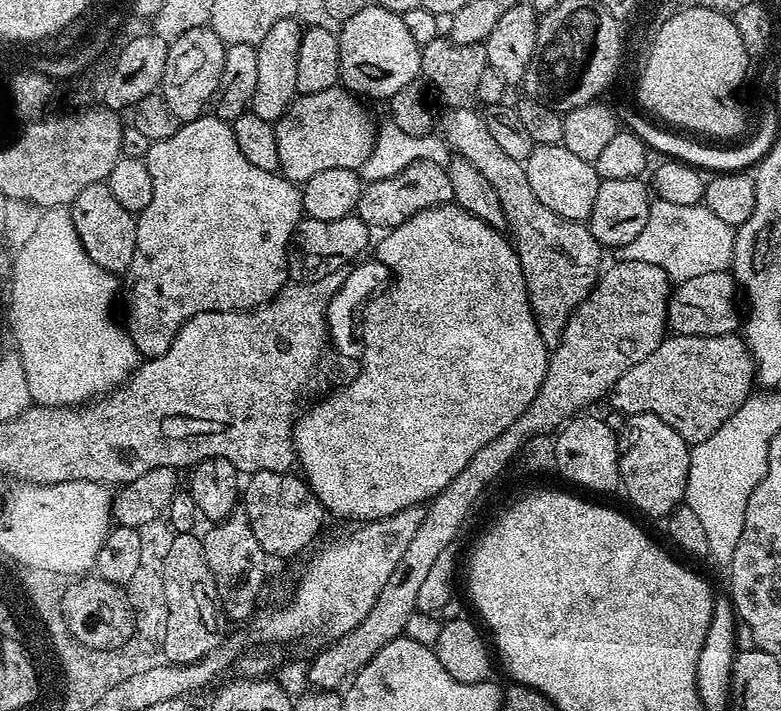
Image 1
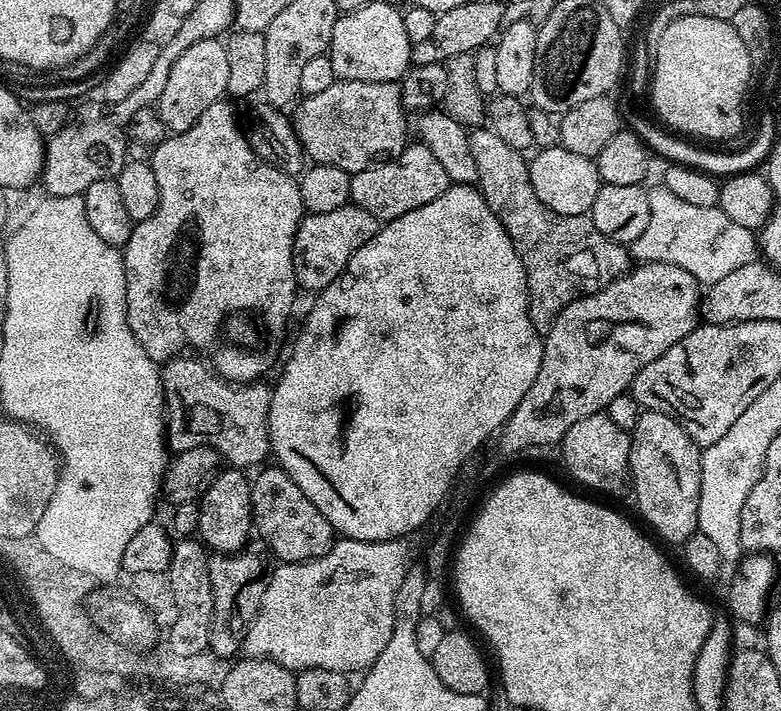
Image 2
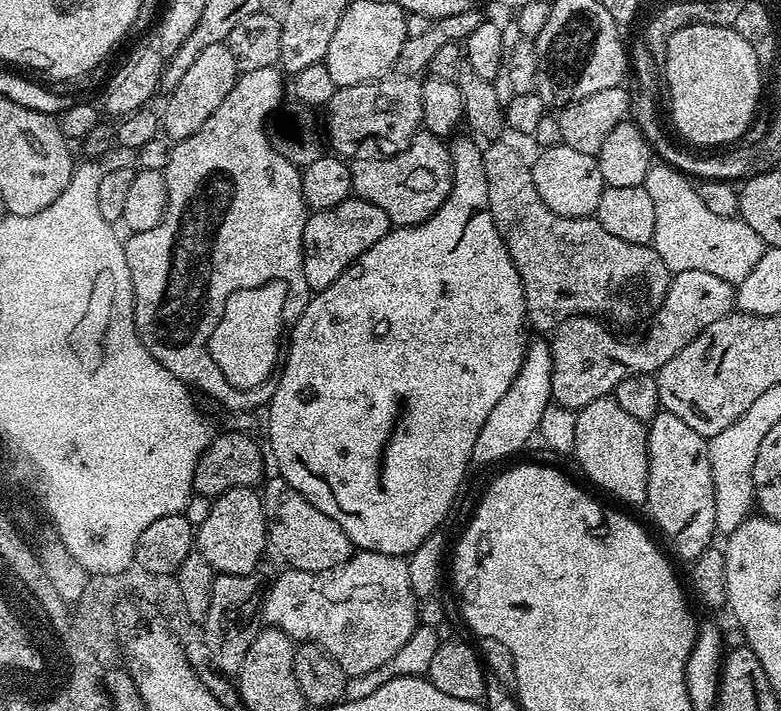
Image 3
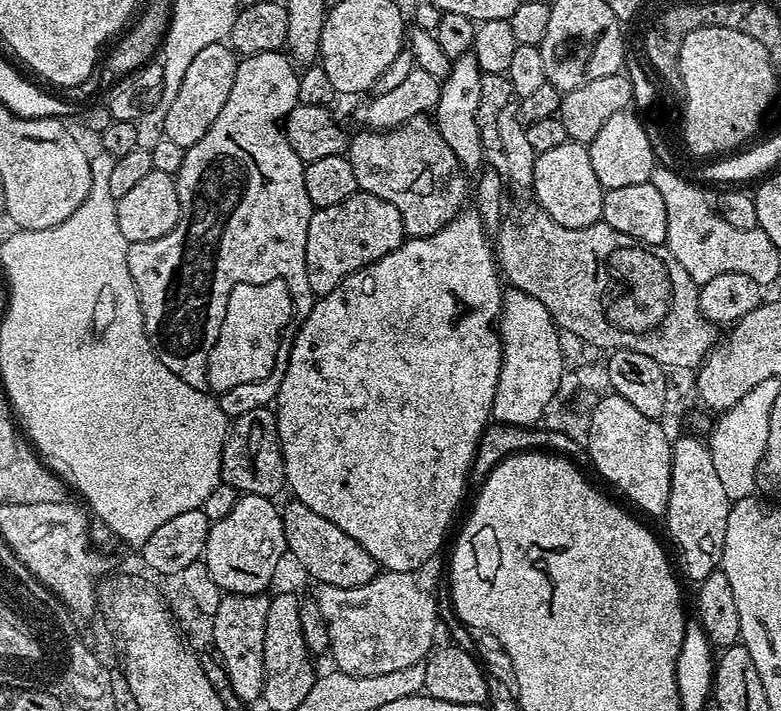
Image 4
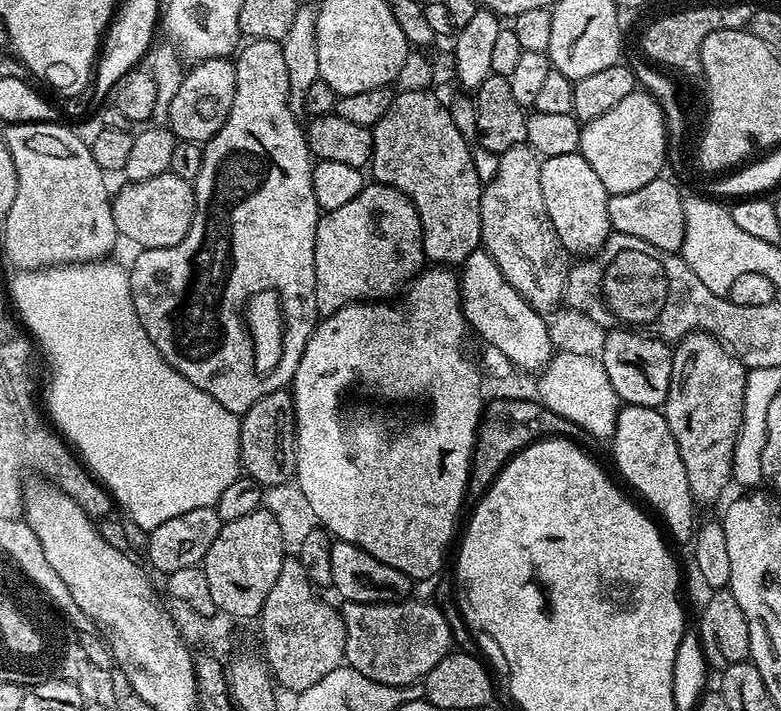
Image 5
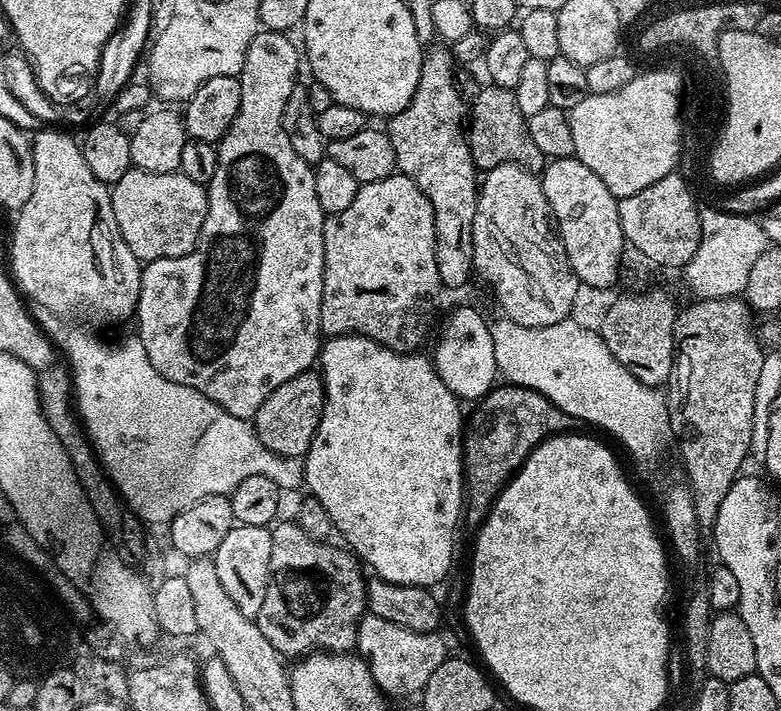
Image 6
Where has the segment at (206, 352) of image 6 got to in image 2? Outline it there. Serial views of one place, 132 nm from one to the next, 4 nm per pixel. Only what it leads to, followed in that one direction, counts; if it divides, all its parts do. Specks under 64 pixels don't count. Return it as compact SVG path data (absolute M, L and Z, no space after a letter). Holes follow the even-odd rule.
M227 99L214 102L214 106L210 106L210 110L206 110L206 114L202 114L202 118L198 118L198 122L194 122L194 126L190 126L190 130L169 134L162 143L152 149L150 163L154 170L154 178L158 178L158 194L160 195L158 210L154 210L154 214L150 218L133 223L132 233L128 241L124 243L122 253L126 286L126 318L129 320L130 330L133 331L134 338L138 338L142 350L146 350L146 354L150 354L150 358L157 362L167 362L181 355L185 350L192 348L197 348L197 350L192 349L197 353L209 352L206 360L214 369L216 375L238 385L259 381L264 378L264 375L271 373L277 367L278 362L270 362L270 360L278 360L278 358L260 358L260 364L248 364L248 360L256 362L258 358L234 354L234 352L230 352L232 348L226 348L226 342L228 340L250 342L252 340L252 326L250 326L252 318L268 318L268 320L276 320L276 324L280 324L282 320L290 320L290 317L286 314L286 308L294 308L298 300L298 294L290 294L290 292L298 292L296 271L292 265L292 251L296 241L296 231L306 213L299 183L289 173L276 168L273 164L266 163L248 145L248 137L242 127L241 117L240 120L236 117L235 110L228 103Z

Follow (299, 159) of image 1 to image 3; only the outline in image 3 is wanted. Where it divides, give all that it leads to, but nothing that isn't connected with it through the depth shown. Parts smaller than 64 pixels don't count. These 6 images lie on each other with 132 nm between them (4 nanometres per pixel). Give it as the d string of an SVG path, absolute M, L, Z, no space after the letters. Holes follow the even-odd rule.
M388 76L358 86L337 88L324 107L326 138L343 159L380 159L408 148L423 125L421 81L417 77Z

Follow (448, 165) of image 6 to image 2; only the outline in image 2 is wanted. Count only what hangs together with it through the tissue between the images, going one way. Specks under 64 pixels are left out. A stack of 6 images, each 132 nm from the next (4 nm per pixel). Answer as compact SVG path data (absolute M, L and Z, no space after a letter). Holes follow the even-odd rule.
M419 142L409 143L400 156L371 164L351 177L351 203L374 214L378 222L396 220L402 214L410 214L410 210L418 210L418 206L426 206L426 202L434 202L434 198L445 192L450 183L438 158L434 158L427 146Z

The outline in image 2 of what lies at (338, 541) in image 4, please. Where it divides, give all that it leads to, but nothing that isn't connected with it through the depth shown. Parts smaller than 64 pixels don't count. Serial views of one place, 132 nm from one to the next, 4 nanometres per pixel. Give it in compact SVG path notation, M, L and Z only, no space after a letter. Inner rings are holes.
M261 467L255 473L256 480L254 476L251 481L255 535L264 541L269 553L277 561L297 564L303 560L317 560L332 549L334 533L330 522L326 522L322 510L318 510L318 506L314 506L314 502L310 502L302 490L298 490L298 486L284 473L283 468L268 467Z

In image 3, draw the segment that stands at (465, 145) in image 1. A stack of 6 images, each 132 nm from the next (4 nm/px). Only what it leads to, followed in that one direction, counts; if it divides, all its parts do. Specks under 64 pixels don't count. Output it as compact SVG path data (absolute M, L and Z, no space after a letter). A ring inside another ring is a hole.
M492 142L483 149L486 166L486 190L490 194L490 214L494 214L494 226L503 238L506 250L518 270L518 278L524 291L524 307L529 321L544 328L548 320L559 322L572 316L595 316L605 322L617 320L620 324L632 324L644 315L655 313L668 293L670 273L666 262L658 258L656 249L647 244L622 242L614 238L592 216L563 216L554 214L542 202L538 186L534 186L531 163L520 157L516 148L505 142Z

